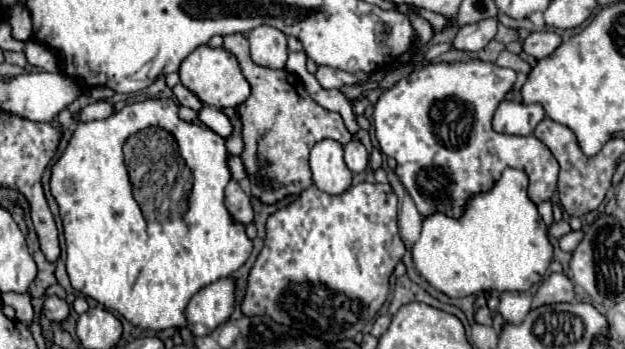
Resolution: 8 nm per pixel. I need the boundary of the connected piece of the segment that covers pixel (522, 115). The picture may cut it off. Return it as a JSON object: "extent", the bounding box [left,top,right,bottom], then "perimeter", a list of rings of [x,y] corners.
{"extent":[493,100,545,136],"perimeter":[[[503,100],[497,106],[493,128],[495,132],[503,134],[517,134],[517,136],[529,136],[533,134],[535,126],[545,118],[545,110],[541,104],[523,104],[523,102],[511,102]]]}

